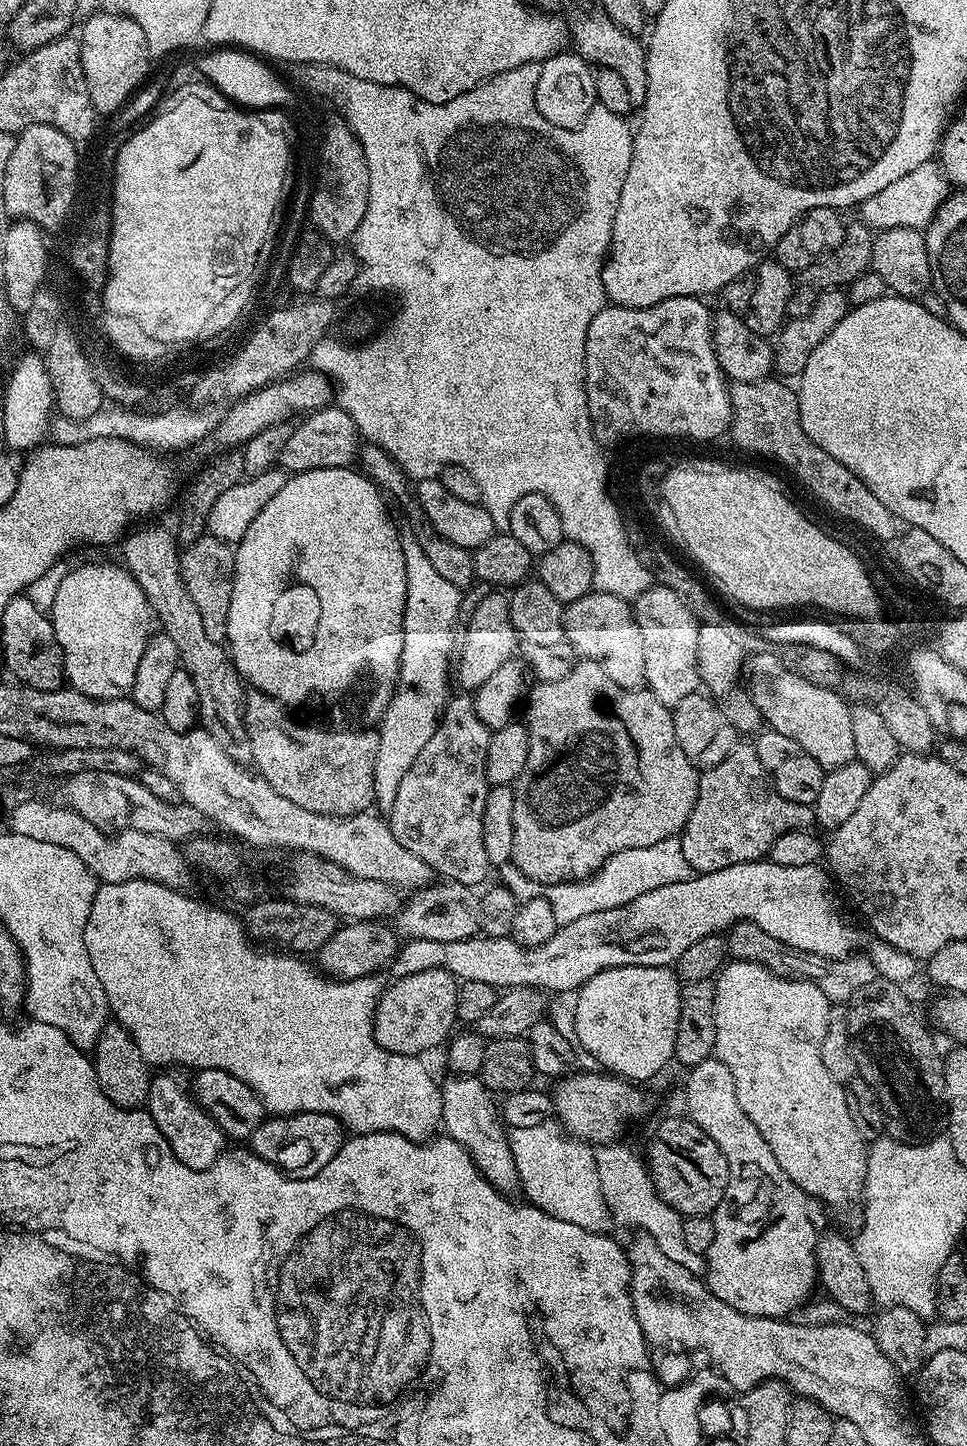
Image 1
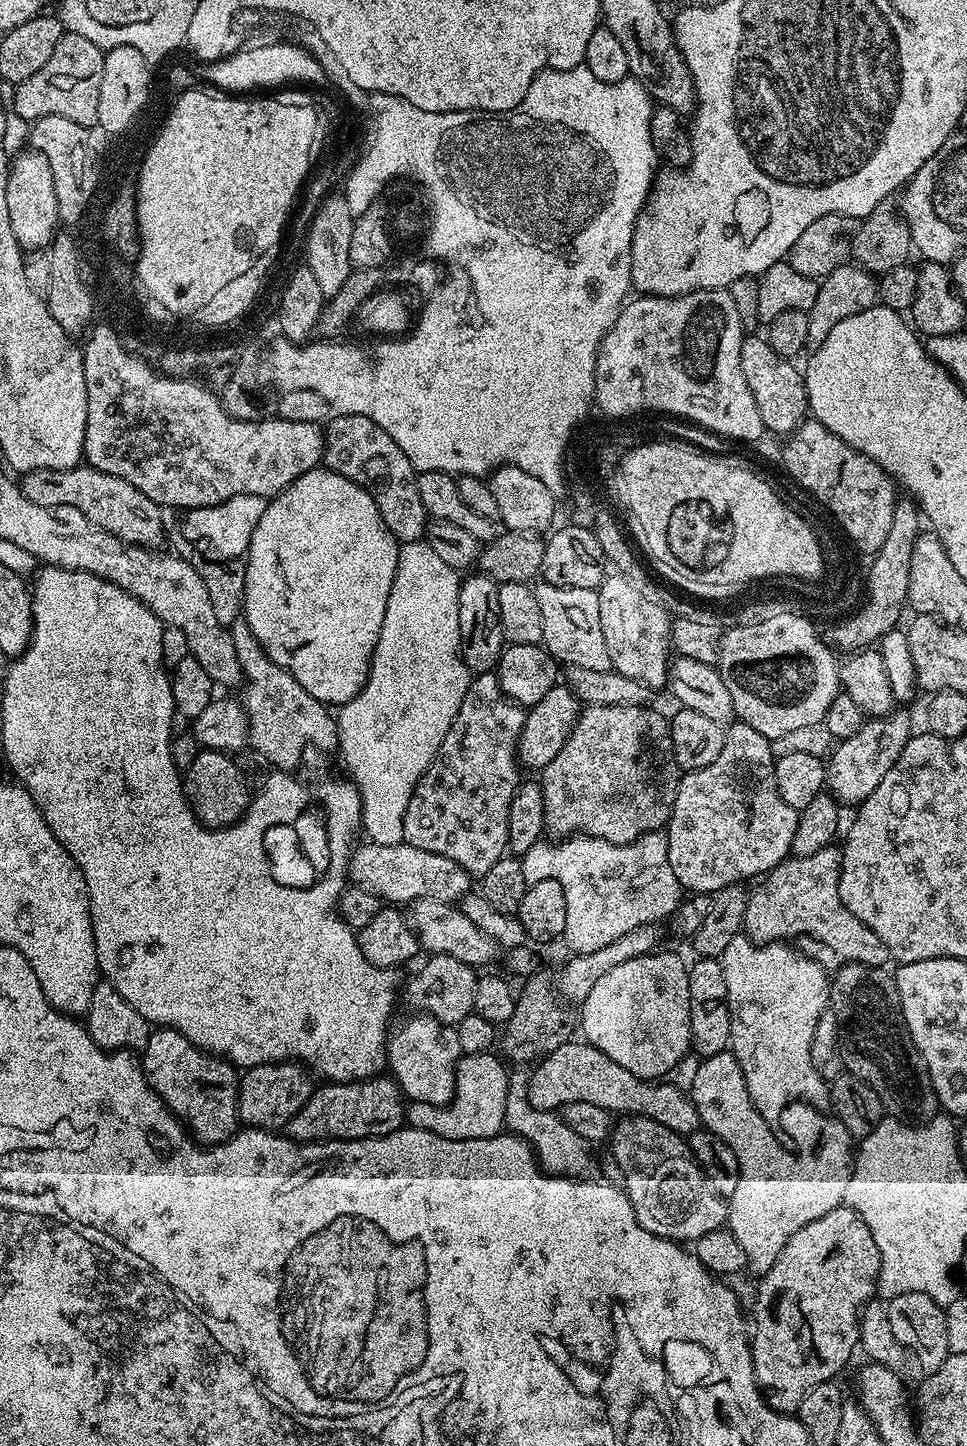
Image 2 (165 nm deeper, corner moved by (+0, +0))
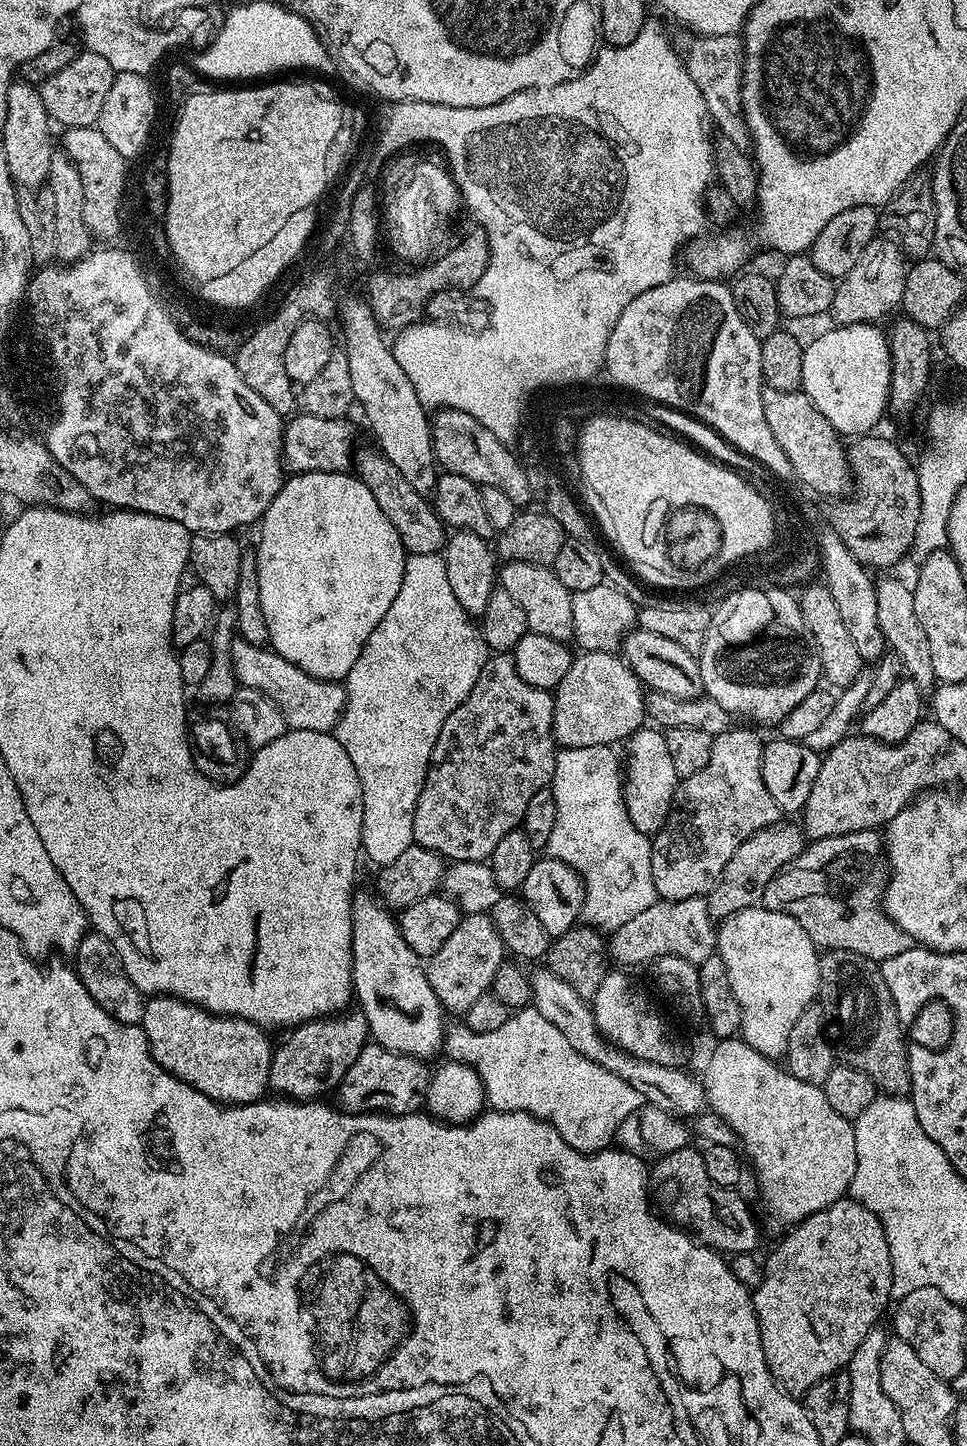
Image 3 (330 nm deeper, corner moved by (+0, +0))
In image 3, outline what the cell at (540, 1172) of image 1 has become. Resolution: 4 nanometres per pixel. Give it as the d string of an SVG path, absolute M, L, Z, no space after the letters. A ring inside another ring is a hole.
M534 1006L513 1011L507 1022L490 1034L478 1034L457 1022L447 1029L443 1051L448 1052L449 1061L469 1064L480 1075L491 1111L525 1112L545 1120L579 1152L605 1151L615 1141L622 1122L646 1104L644 1095L630 1082L622 1082L618 1074L582 1058Z

